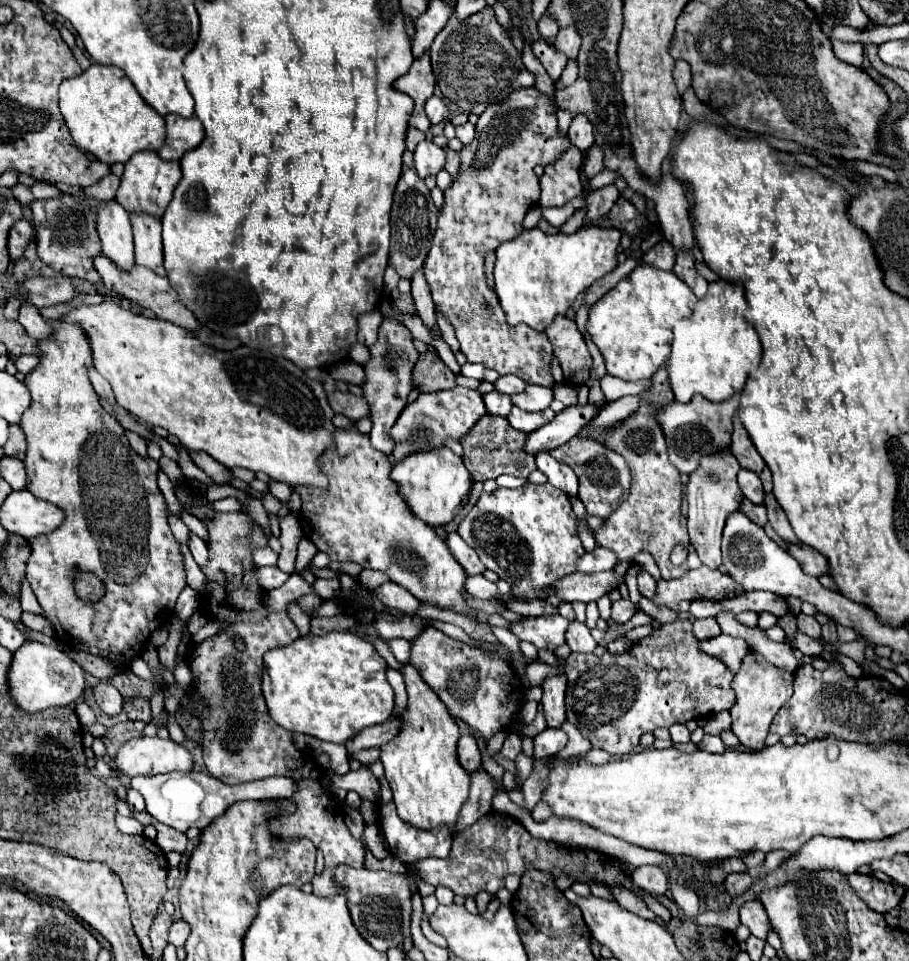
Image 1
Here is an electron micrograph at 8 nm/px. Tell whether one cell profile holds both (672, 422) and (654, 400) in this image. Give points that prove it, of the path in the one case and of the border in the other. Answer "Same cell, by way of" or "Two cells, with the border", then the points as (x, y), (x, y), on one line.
Two cells, with the border (675, 401), (668, 403), (658, 413), (658, 419), (665, 433), (669, 460), (673, 463), (673, 466), (677, 467), (680, 473)

